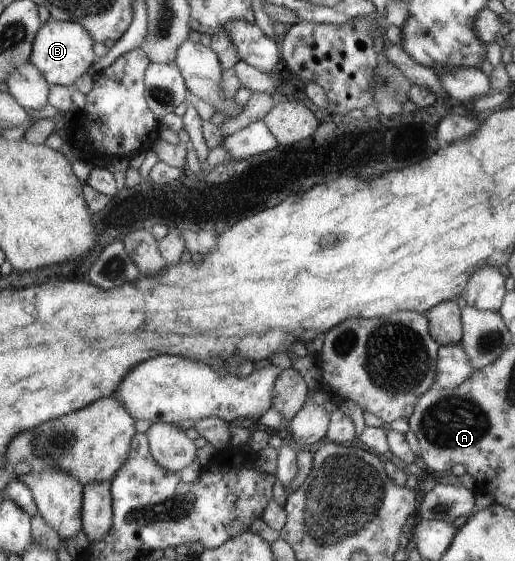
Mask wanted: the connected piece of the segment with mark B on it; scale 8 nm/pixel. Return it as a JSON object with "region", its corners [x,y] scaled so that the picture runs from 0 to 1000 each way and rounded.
{"region":[[[95,34],[72,59],[58,111],[95,146],[142,157],[142,144],[184,112],[181,64],[150,39]]]}

